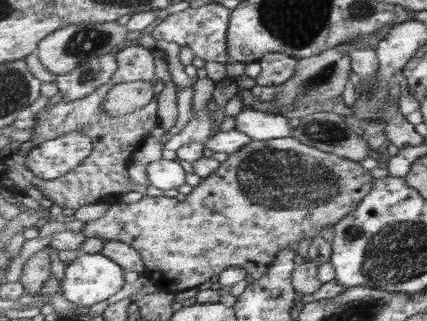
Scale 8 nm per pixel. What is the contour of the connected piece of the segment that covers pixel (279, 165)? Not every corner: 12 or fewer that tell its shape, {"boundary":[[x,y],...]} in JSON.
{"boundary":[[294,136],[231,153],[184,201],[112,202],[83,234],[203,288],[353,213],[375,178]]}

